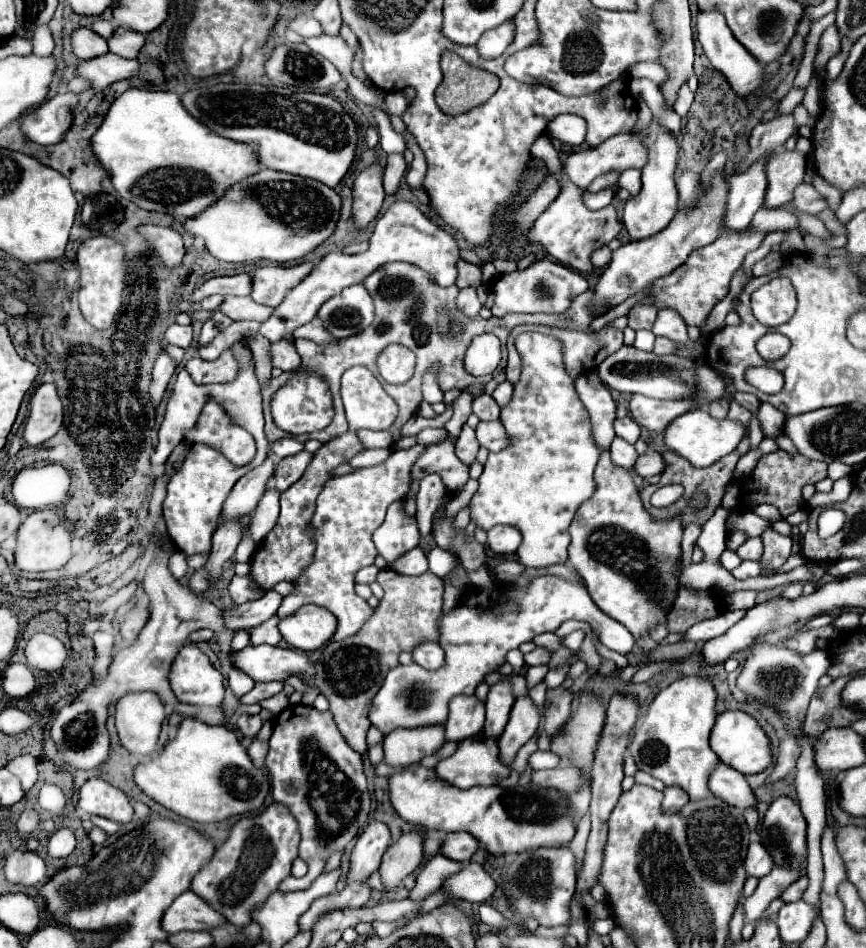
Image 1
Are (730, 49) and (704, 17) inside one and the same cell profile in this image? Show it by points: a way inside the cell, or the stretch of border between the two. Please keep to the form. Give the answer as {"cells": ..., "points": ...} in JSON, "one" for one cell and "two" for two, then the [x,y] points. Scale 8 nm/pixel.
{"cells":"one","points":[[720,33]]}

